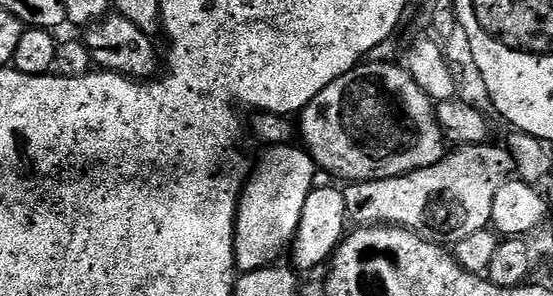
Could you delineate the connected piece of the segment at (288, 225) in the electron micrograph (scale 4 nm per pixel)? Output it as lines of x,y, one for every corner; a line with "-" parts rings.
299,145
268,147
262,152
259,168
246,180
235,218
235,270
242,273
278,264
295,240
301,212
312,187
316,186
317,168
313,157

